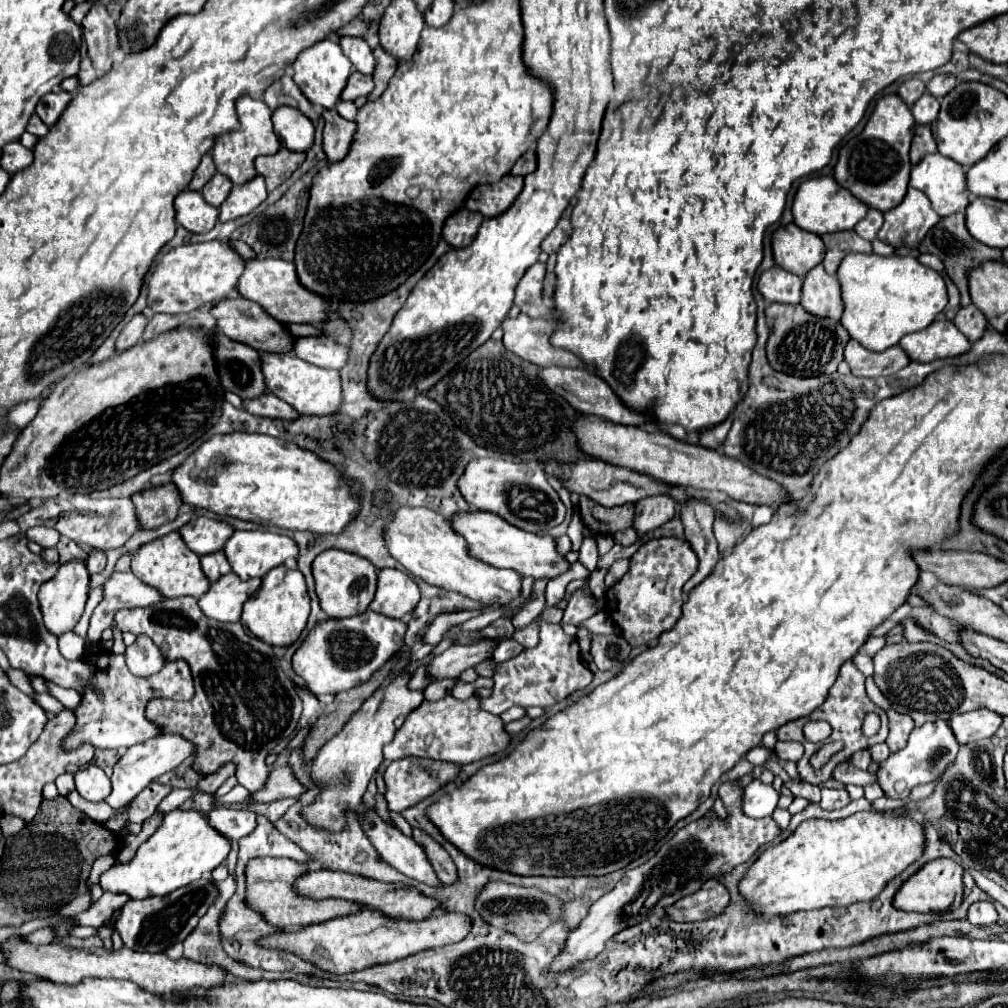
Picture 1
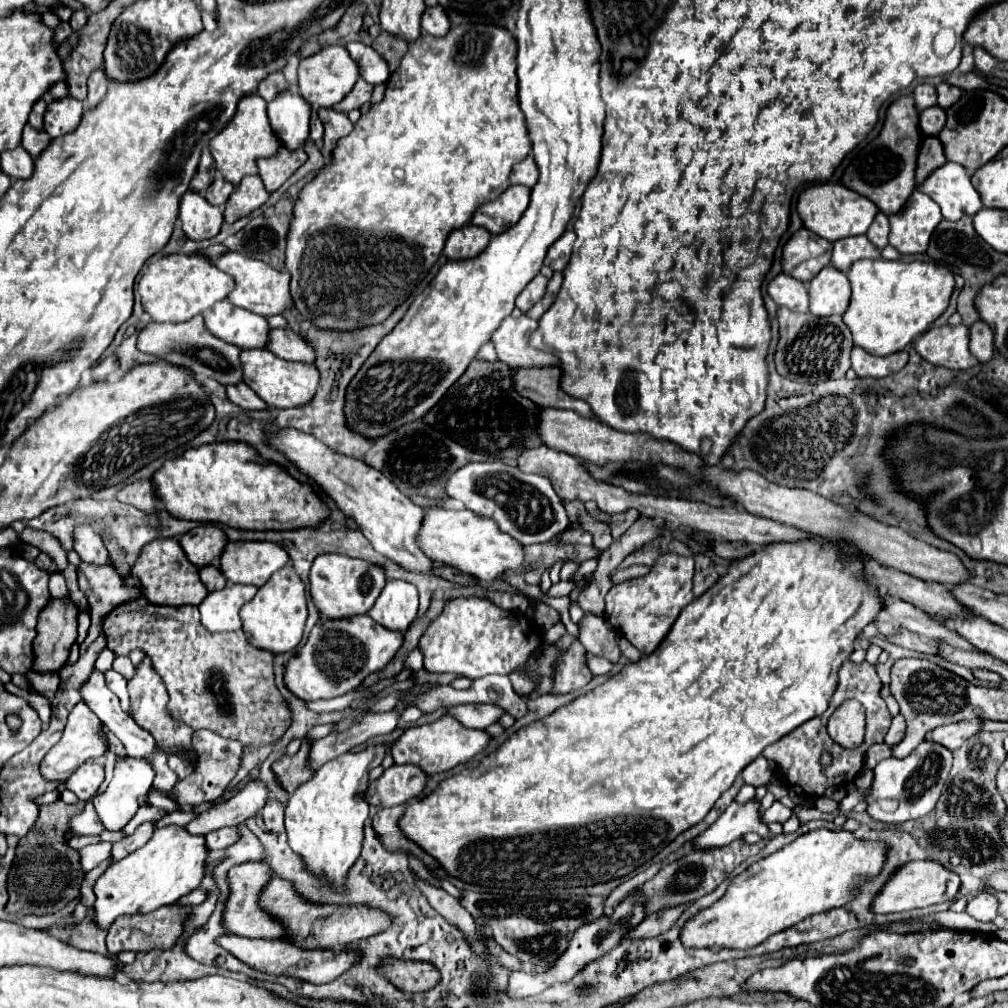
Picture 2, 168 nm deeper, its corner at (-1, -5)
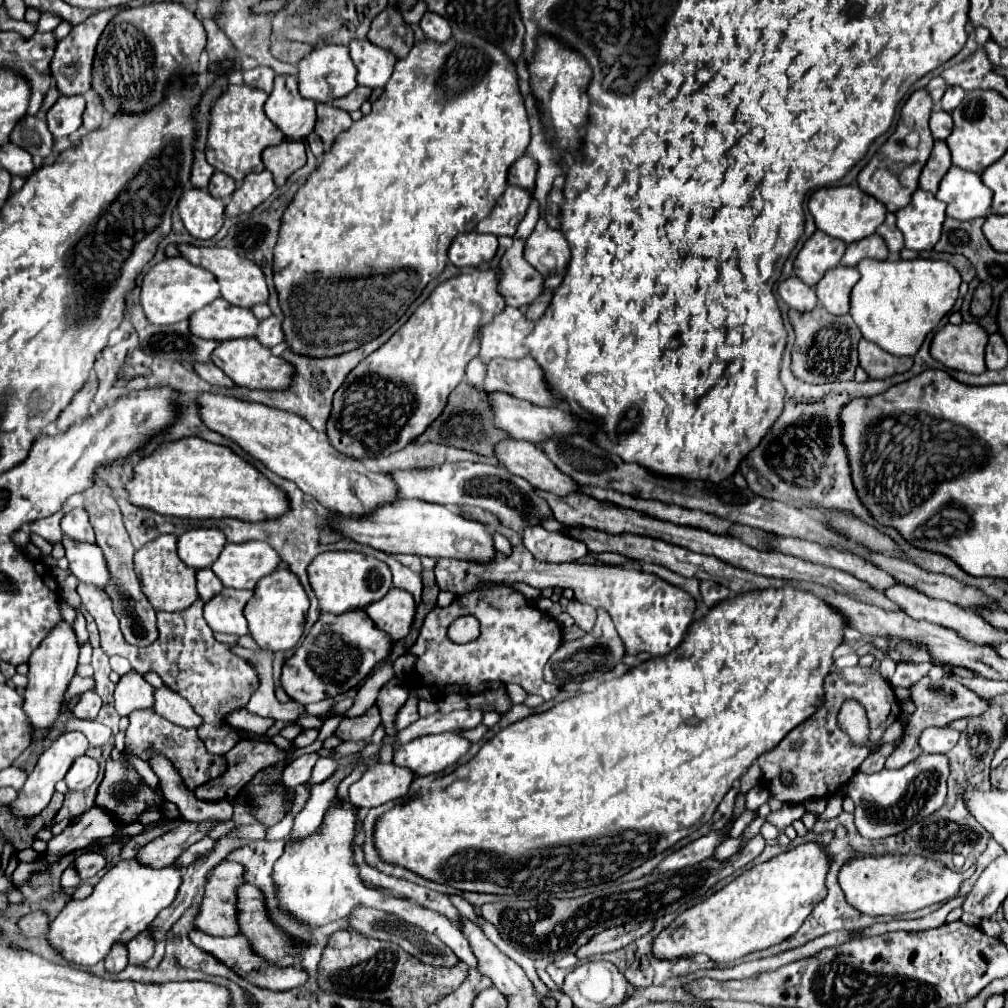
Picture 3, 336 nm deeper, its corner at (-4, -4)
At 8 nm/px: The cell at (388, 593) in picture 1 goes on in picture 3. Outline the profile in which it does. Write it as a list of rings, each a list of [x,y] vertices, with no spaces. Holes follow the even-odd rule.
[[[392,588],[384,598],[366,606],[366,614],[372,618],[376,628],[386,632],[392,642],[406,638],[414,620],[416,604],[412,594]]]

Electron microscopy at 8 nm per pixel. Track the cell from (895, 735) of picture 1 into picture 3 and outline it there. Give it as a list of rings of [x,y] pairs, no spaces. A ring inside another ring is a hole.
[[[894,722],[892,726],[888,726],[888,730],[884,732],[884,736],[880,738],[880,744],[886,744],[886,742],[894,742],[898,740],[898,736],[902,734],[902,722]]]

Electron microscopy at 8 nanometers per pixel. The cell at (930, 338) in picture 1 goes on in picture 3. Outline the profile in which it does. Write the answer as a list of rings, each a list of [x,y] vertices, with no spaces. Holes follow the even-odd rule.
[[[962,322],[958,326],[946,324],[936,332],[930,354],[946,368],[962,370],[968,374],[982,374],[986,370],[986,344],[988,332],[978,322]]]

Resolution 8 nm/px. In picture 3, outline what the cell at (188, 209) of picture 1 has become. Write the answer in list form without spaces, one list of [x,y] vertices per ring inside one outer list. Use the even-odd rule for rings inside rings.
[[[190,188],[182,192],[178,202],[178,214],[184,222],[184,228],[194,238],[212,238],[224,222],[224,200],[212,198],[206,190]]]

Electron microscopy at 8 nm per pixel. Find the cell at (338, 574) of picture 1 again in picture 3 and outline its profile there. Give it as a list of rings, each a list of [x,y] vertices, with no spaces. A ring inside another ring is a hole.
[[[324,552],[318,554],[308,566],[310,586],[320,602],[322,612],[342,614],[356,608],[366,608],[368,604],[380,600],[392,588],[392,574],[388,566],[374,556],[364,556],[360,552]]]

